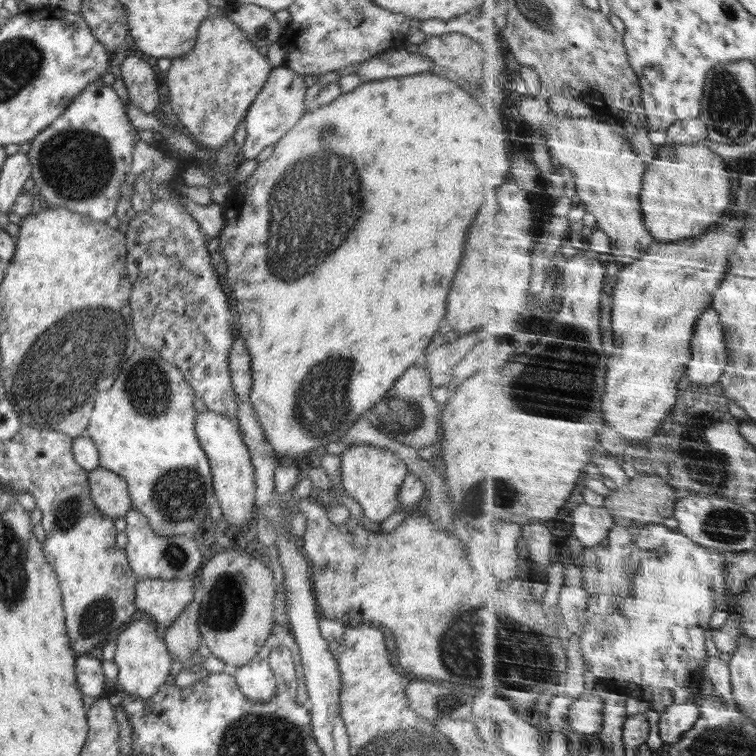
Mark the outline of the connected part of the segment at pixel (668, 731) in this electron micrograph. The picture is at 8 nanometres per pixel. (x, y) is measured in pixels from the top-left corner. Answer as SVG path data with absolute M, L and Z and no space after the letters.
M696 698L685 703L675 702L662 713L660 720L661 738L666 743L676 744L684 734L689 733L702 716L701 706Z

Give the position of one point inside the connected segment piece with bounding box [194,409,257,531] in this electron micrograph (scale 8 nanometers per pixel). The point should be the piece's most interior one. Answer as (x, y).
(232, 471)

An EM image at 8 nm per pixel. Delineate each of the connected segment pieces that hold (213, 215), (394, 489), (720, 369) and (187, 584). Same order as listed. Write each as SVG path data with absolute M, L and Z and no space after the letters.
M182 197L179 201L197 221L208 241L219 236L225 223L221 204L212 202L208 206L200 206L186 197Z
M358 444L348 448L339 457L341 485L347 495L360 504L366 518L380 524L392 514L402 510L397 496L409 469L397 454L376 446Z
M706 310L696 326L693 338L694 354L690 361L688 377L693 384L714 384L720 382L730 362L726 348L726 334L721 314Z
M138 578L135 584L137 609L150 614L156 622L165 627L170 626L179 612L196 597L198 591L190 578Z

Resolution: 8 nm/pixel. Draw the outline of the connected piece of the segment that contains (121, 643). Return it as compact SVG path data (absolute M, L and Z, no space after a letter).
M135 621L129 622L127 628L124 628L117 636L117 644L114 662L119 670L116 680L118 689L123 694L143 699L151 698L159 686L166 683L166 678L170 674L172 659L168 654L164 639L156 633L154 626L148 622Z

